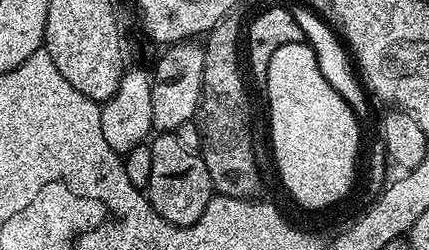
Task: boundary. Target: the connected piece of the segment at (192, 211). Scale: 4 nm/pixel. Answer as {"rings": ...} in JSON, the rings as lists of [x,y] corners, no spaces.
{"rings":[[[159,133],[150,138],[149,144],[153,155],[153,171],[149,171],[149,183],[145,192],[151,206],[157,215],[174,225],[197,223],[213,196],[211,176],[202,156],[183,146],[175,133]]]}

